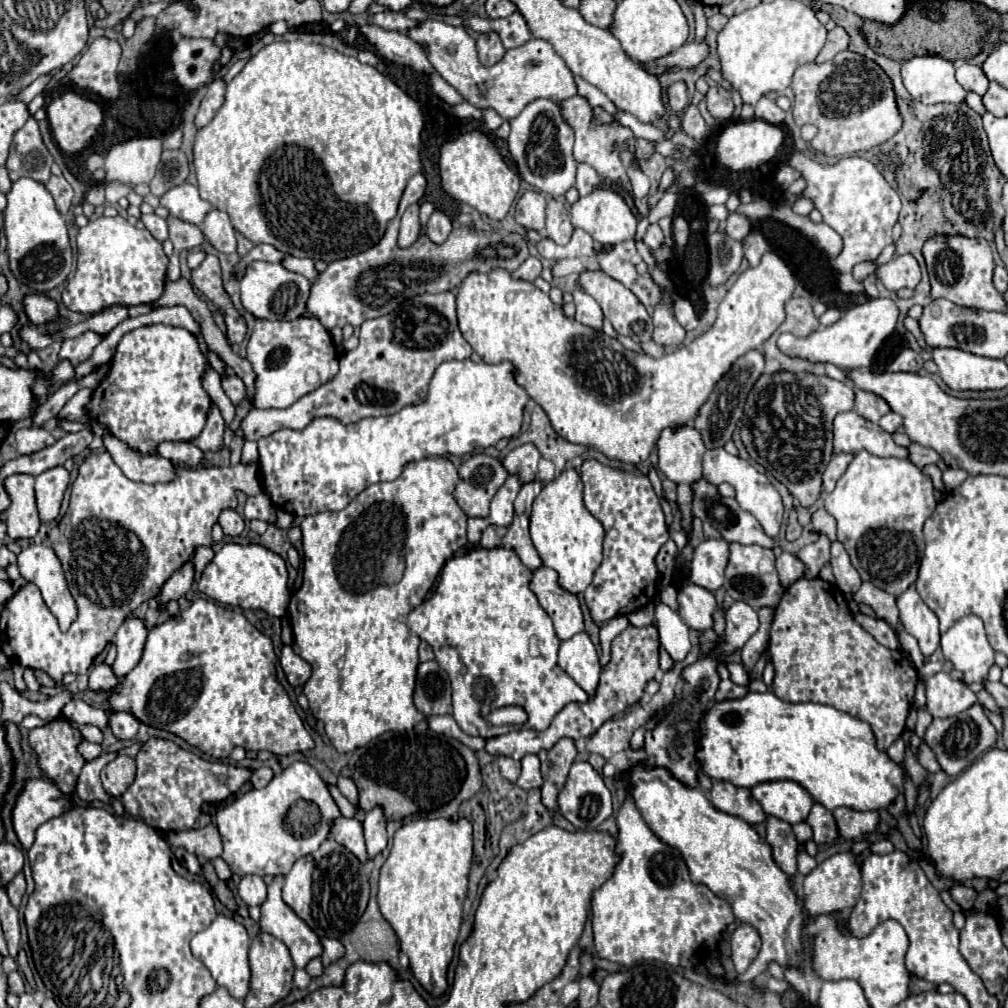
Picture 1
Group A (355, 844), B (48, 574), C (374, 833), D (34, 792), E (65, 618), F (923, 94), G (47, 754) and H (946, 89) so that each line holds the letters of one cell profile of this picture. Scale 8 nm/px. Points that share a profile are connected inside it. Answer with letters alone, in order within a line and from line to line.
A
B E
C
D
F H
G

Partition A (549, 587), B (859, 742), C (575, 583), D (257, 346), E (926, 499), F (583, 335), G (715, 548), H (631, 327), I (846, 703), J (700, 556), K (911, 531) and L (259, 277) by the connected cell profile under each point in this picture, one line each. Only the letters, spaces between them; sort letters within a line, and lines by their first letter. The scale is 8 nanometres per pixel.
A
B
C
D
E K
F
G J
H
I
L

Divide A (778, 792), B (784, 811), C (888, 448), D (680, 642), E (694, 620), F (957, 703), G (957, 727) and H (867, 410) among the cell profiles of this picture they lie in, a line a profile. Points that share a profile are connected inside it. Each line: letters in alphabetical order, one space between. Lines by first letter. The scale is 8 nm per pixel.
A B
C
D
E
F
G
H

